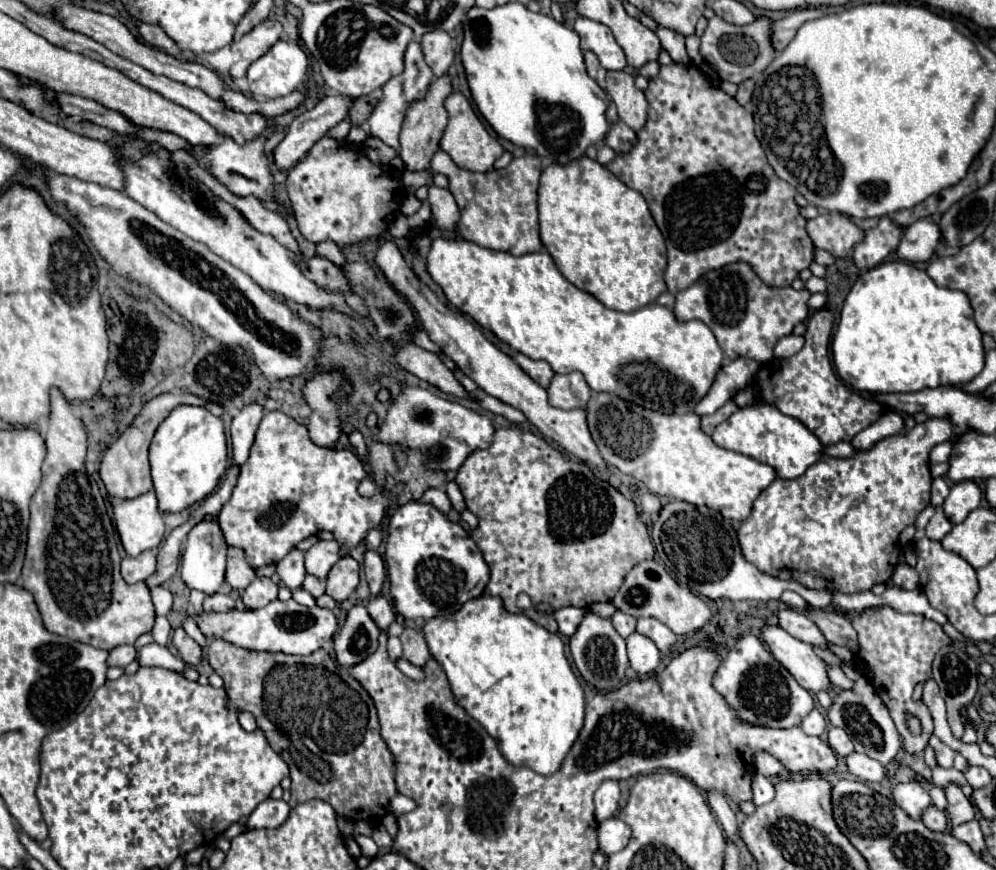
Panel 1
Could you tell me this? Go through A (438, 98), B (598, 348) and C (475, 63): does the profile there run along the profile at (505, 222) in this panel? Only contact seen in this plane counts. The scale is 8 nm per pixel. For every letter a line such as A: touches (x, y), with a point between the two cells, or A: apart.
A: touches (432, 156)
B: touches (497, 250)
C: touches (537, 154)

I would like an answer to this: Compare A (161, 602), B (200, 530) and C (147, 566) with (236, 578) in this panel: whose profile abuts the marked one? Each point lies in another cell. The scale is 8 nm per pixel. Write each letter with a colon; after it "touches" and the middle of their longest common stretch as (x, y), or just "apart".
A: apart
B: touches (225, 566)
C: apart

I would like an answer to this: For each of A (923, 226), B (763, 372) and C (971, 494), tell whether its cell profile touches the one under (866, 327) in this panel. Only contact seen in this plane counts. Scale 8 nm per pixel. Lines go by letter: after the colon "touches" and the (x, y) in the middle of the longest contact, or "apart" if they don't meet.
A: touches (907, 261)
B: touches (849, 385)
C: apart

